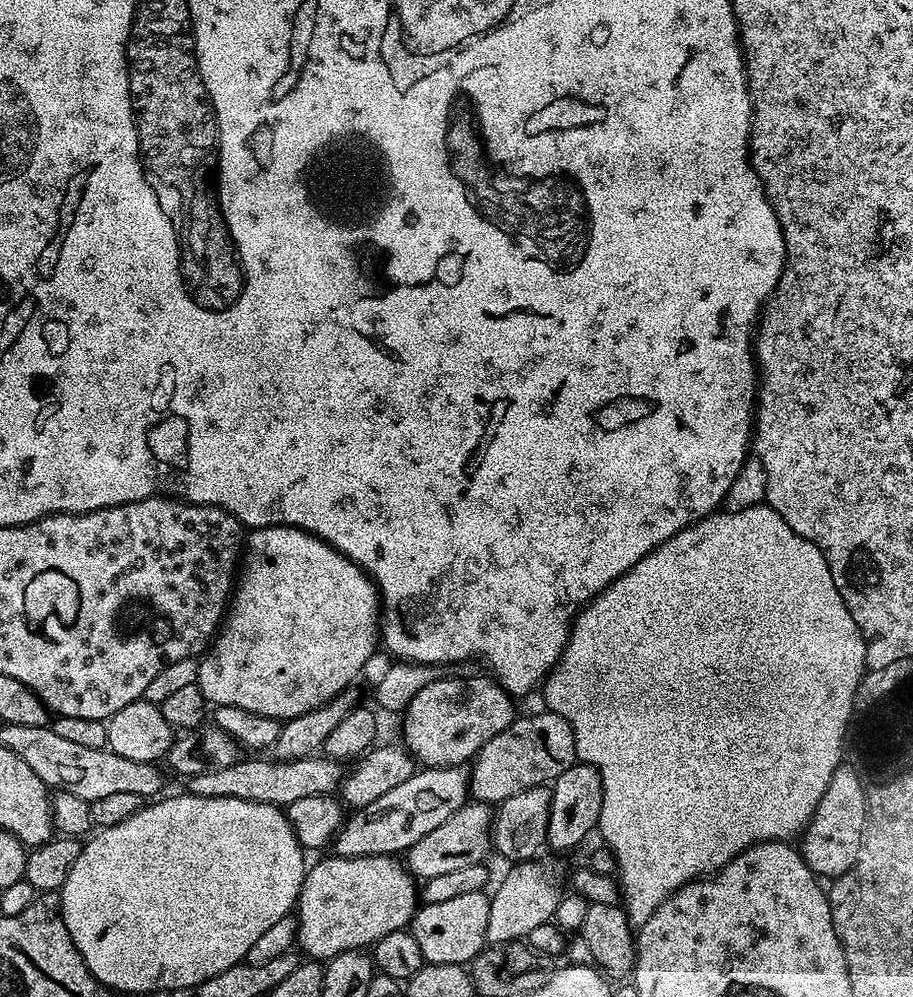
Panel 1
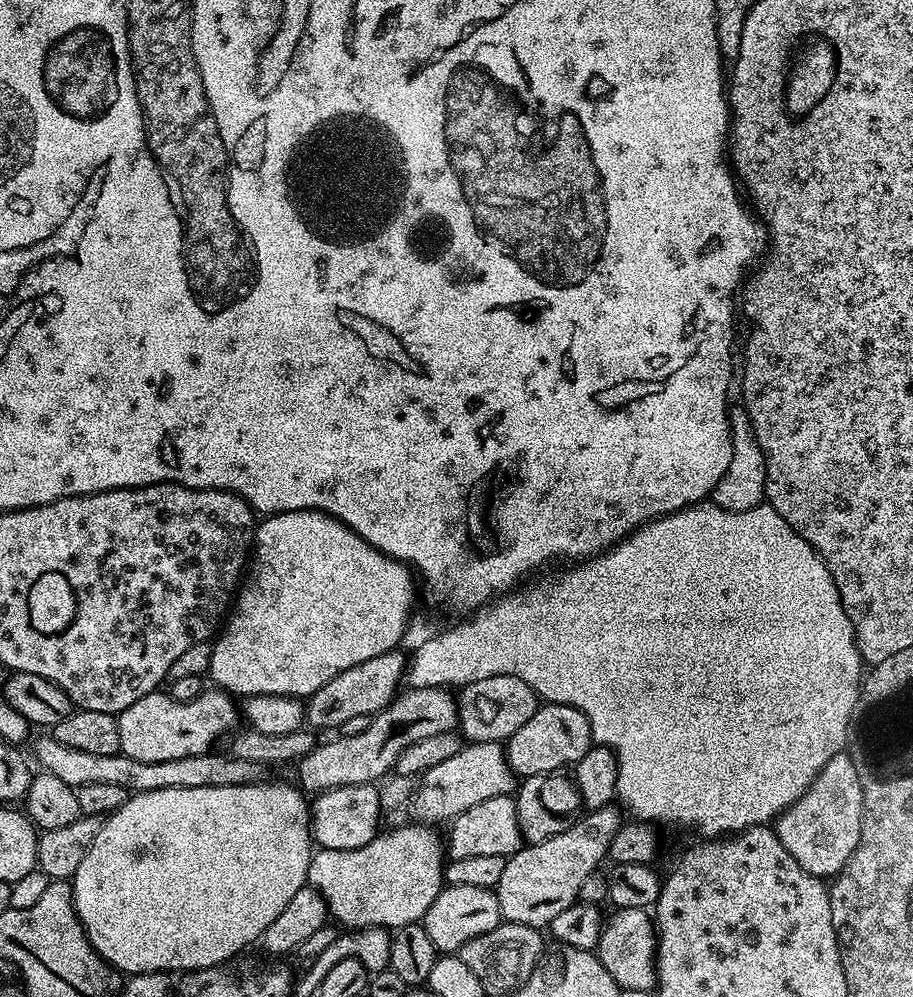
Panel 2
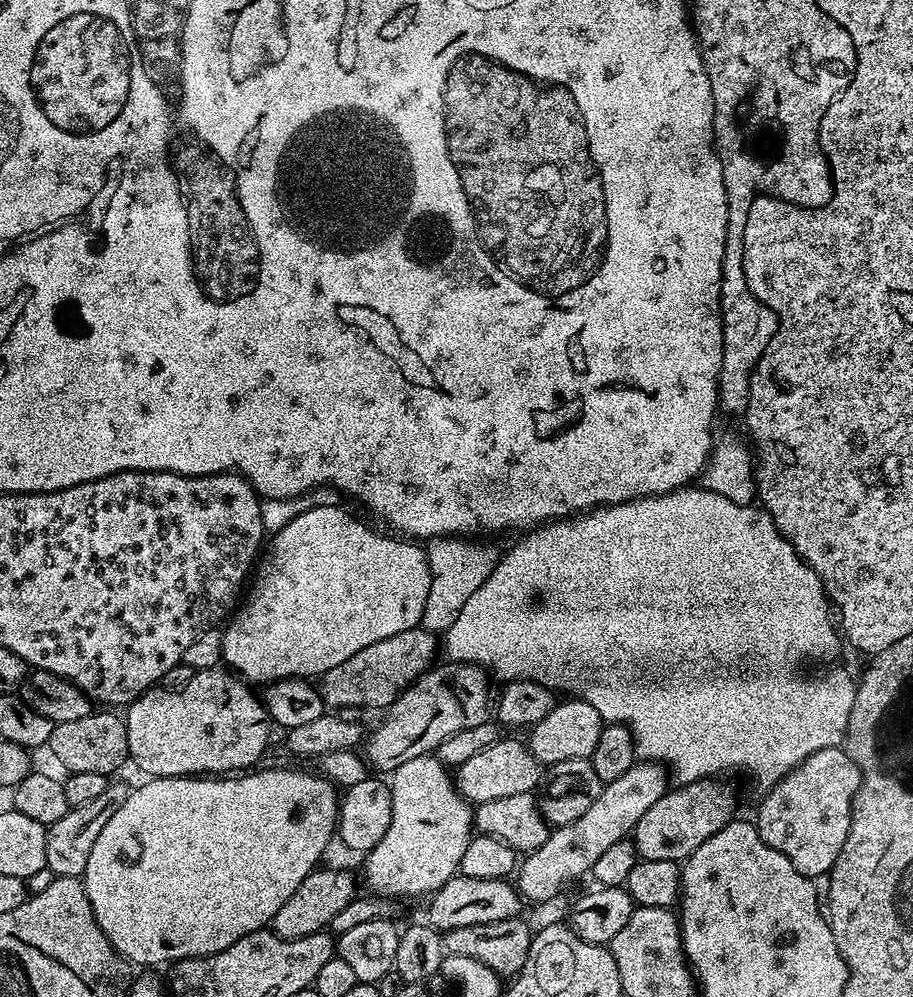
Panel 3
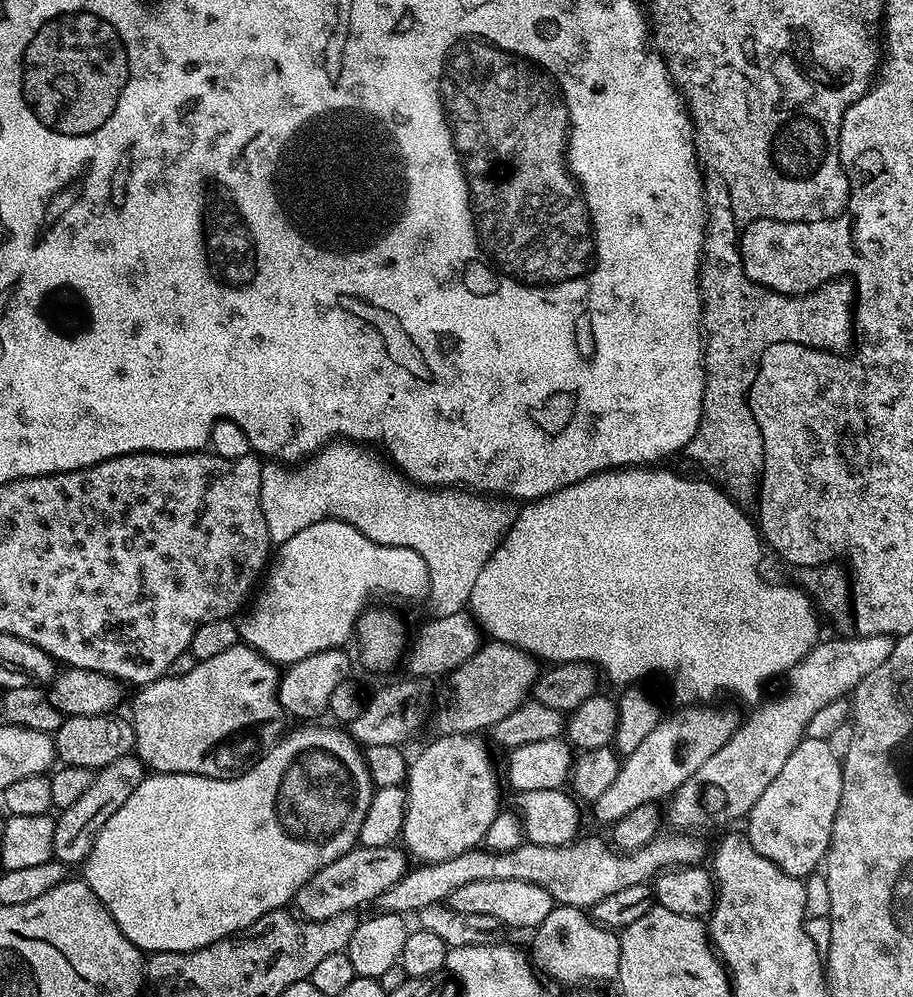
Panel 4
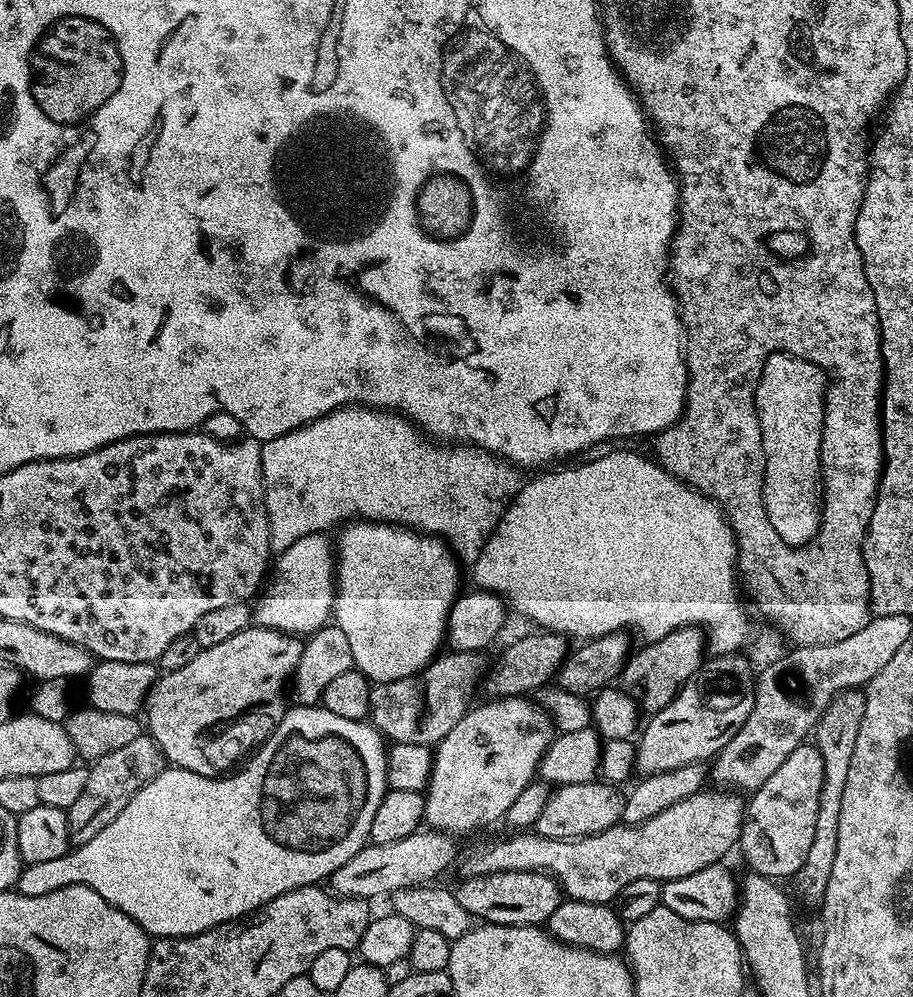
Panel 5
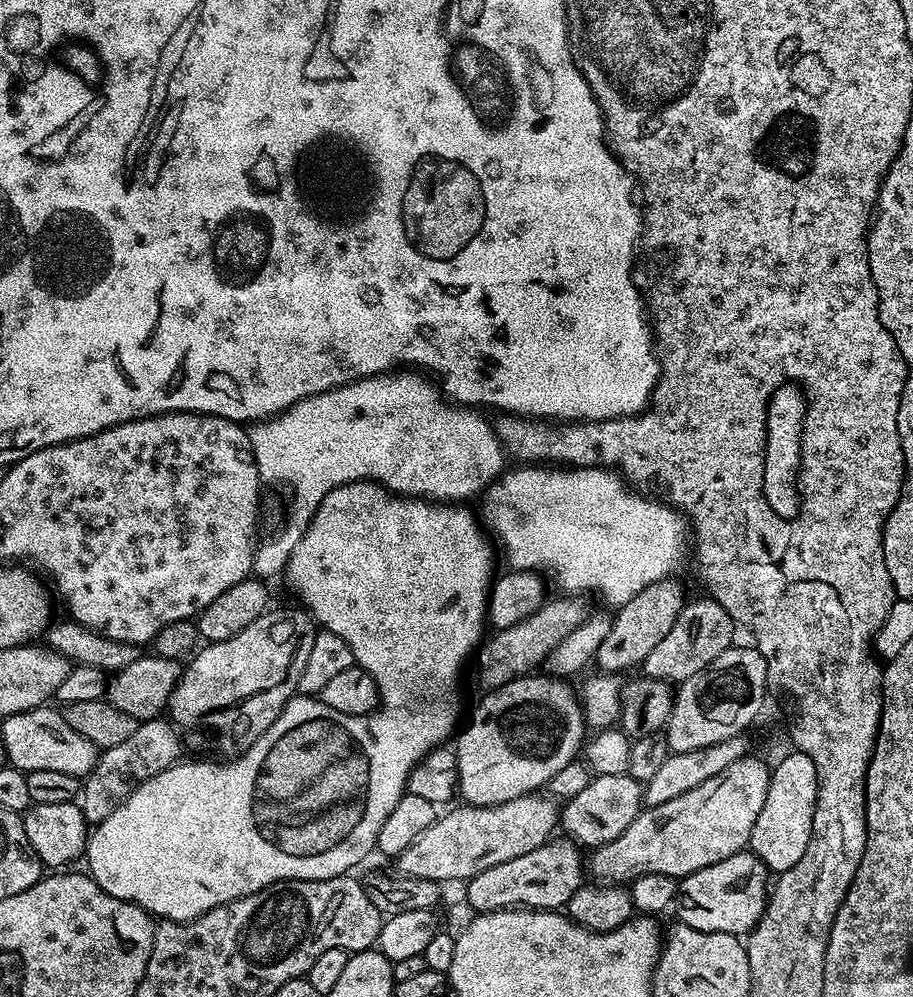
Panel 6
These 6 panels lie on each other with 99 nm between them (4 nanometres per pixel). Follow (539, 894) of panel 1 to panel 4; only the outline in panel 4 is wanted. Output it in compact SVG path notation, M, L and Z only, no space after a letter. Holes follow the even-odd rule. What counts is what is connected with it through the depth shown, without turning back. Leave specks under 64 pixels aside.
M692 706L663 717L638 748L623 757L614 782L606 786L602 798L594 801L596 816L605 826L626 818L626 814L638 806L671 797L682 782L686 782L698 767L726 744L738 727L738 718L736 720L732 712L712 707L716 706Z

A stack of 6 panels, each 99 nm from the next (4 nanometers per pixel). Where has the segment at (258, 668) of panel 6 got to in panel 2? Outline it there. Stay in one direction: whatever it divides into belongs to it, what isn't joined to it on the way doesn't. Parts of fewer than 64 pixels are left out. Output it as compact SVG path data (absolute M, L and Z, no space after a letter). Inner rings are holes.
M164 690L138 698L138 702L116 716L120 752L138 762L170 762L170 758L190 758L194 754L213 751L216 738L228 731L231 733L242 712L229 693L211 691L204 690L190 701L176 701Z

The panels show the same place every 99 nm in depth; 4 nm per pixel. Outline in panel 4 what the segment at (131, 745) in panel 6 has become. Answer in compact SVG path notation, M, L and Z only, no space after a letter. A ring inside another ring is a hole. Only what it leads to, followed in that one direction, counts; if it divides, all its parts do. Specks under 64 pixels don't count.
M134 754L118 758L109 766L99 769L91 788L87 789L73 806L63 809L55 817L53 857L64 866L68 866L68 864L83 865L102 826L106 826L106 822L110 822L110 818L122 808L126 799L130 798L138 785L144 781L145 775L146 766Z

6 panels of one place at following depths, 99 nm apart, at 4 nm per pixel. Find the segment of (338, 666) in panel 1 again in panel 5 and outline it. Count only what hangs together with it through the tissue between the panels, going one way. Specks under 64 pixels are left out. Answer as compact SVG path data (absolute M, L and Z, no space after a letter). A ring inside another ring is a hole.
M315 532L306 538L298 538L294 546L275 557L270 579L255 601L254 620L259 627L304 638L329 623L335 603L334 544L327 535Z

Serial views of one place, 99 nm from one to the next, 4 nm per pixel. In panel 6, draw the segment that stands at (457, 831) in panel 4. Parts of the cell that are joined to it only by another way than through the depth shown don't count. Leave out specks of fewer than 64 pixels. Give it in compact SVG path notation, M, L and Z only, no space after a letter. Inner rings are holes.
M529 674L516 677L491 694L484 694L488 696L482 697L480 705L473 710L472 721L463 725L464 733L462 728L455 737L456 786L459 799L464 799L461 801L465 805L494 806L535 793L543 789L562 766L577 759L586 740L586 725L577 689L568 683L567 679L547 674Z

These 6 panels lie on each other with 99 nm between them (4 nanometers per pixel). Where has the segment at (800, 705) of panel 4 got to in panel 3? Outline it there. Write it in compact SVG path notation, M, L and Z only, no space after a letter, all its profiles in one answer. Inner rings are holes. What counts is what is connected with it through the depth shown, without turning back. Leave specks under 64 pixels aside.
M720 778L695 780L693 784L681 784L664 793L642 818L638 818L634 833L636 855L641 861L682 862L702 846L706 839L735 819L736 796Z

